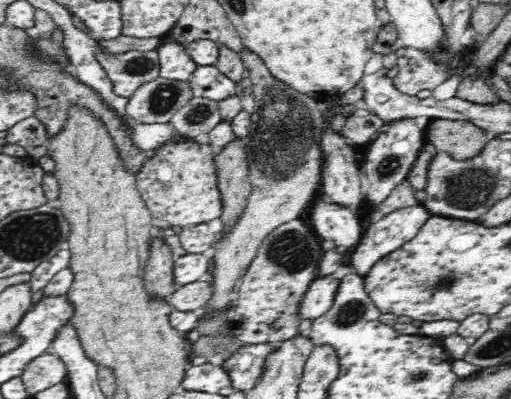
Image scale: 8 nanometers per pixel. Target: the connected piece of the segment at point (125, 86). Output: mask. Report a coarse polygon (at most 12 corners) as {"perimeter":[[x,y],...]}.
{"perimeter":[[156,49],[95,57],[116,96],[159,77]]}

